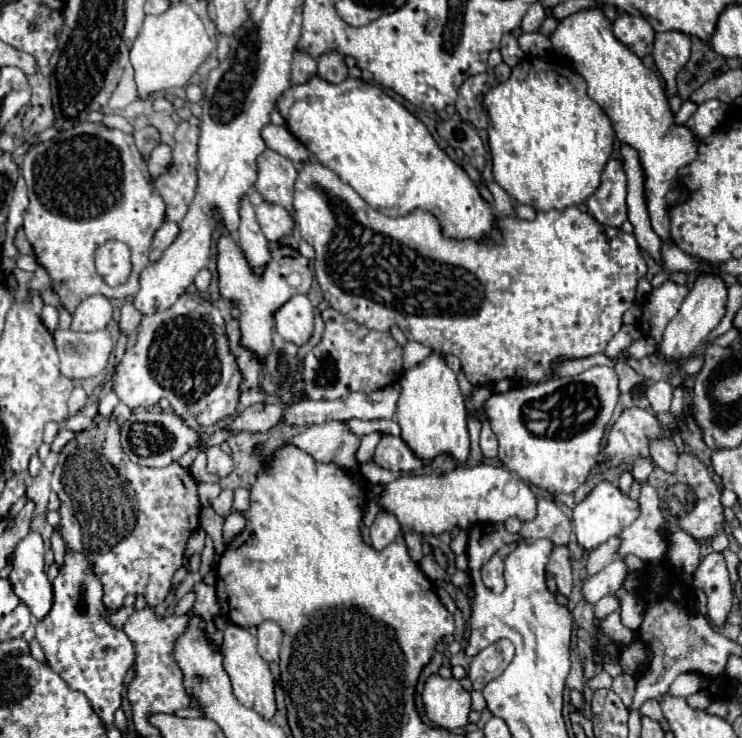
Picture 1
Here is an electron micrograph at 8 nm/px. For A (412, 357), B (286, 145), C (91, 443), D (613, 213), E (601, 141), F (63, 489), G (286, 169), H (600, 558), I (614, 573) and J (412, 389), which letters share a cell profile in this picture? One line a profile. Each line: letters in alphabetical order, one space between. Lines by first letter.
A
B
C F
D
E
G
H
I
J

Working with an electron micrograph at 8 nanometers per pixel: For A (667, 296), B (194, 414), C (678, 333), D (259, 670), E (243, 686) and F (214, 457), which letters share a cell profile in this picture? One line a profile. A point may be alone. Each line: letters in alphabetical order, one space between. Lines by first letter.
A
B
C
D E
F

